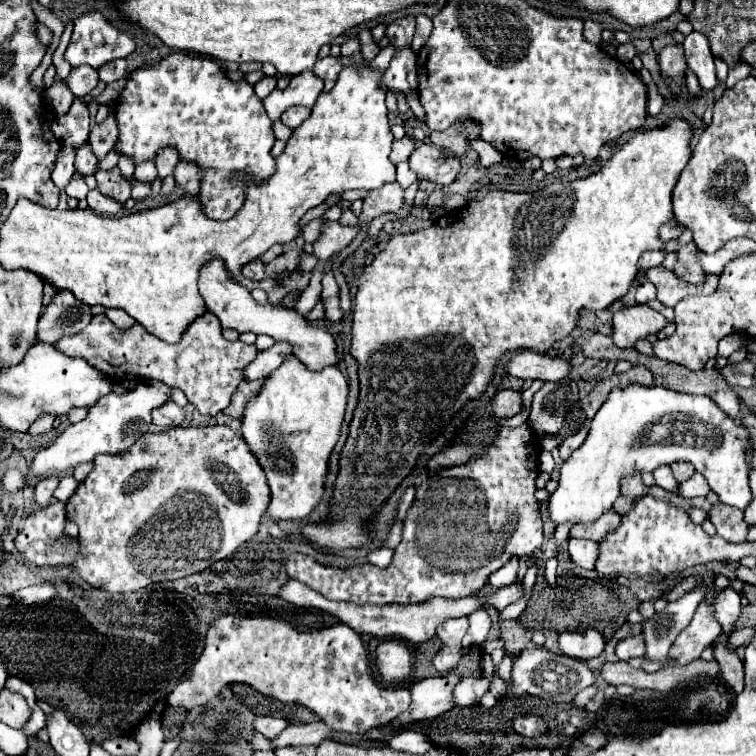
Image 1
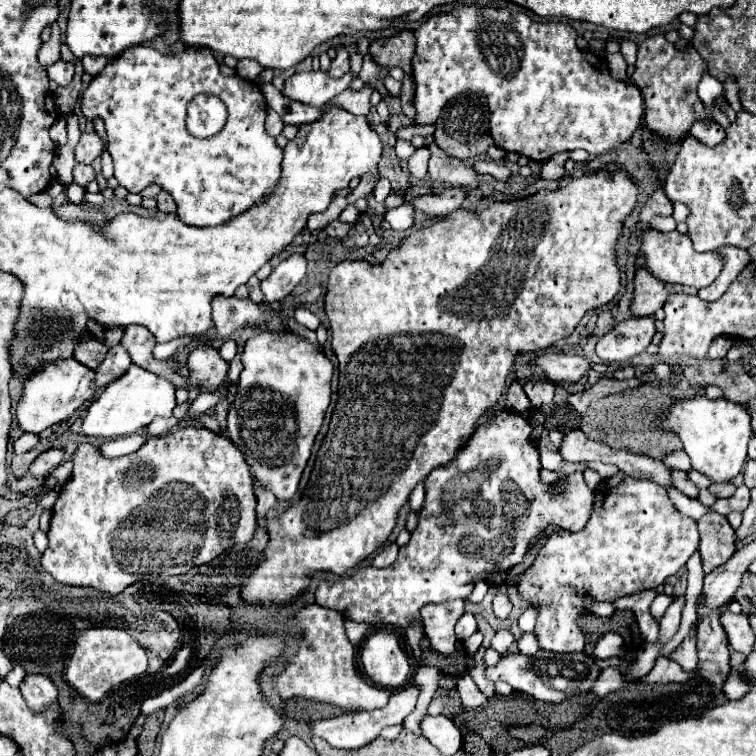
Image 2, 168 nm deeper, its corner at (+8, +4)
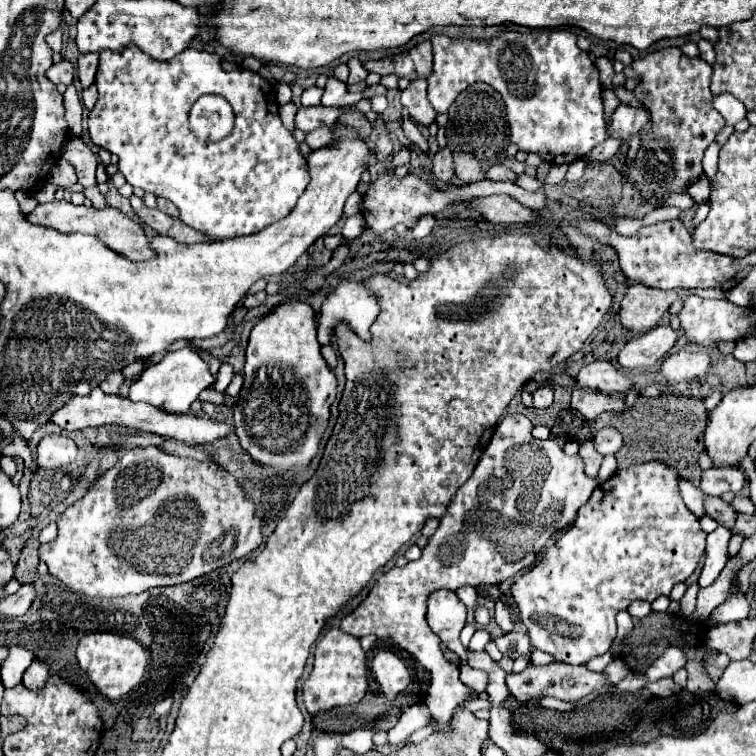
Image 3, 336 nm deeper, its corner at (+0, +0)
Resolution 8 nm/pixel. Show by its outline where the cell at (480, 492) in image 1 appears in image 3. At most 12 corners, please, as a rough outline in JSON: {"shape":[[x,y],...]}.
{"shape":[[500,420],[422,556],[342,618],[432,676],[448,732],[478,698],[424,618],[440,588],[500,584],[598,486],[580,456]]}

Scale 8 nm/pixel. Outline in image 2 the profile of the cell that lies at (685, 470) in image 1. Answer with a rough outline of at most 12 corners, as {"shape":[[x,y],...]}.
{"shape":[[672,468],[672,482],[682,494],[696,498],[698,488],[684,470]]}

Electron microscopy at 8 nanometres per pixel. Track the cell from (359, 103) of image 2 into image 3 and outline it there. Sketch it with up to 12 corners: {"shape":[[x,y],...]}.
{"shape":[[298,108],[296,126],[312,132],[336,124],[338,108]]}

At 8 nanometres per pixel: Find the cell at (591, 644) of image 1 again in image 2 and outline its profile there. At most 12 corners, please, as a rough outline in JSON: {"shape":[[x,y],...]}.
{"shape":[[624,472],[518,578],[548,652],[582,652],[582,594],[658,588],[698,548],[666,488]]}

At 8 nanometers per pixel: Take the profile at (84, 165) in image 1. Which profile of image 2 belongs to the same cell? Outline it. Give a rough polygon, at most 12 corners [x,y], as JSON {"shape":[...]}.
{"shape":[[88,164],[74,166],[74,182],[86,188],[94,180]]}

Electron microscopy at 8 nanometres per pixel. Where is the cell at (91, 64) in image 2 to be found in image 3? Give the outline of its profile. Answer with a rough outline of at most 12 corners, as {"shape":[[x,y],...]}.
{"shape":[[98,54],[78,56],[78,78],[82,88],[94,84]]}

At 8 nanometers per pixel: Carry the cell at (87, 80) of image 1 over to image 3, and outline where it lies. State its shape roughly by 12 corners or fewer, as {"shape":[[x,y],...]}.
{"shape":[[68,60],[52,64],[46,72],[50,82],[72,84],[72,64]]}

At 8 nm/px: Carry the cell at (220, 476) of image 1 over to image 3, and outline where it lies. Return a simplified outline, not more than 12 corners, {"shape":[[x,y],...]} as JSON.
{"shape":[[128,450],[40,562],[96,598],[250,554],[262,522],[212,462]]}

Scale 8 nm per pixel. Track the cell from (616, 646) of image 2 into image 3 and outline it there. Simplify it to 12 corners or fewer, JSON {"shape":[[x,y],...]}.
{"shape":[[610,652],[604,656],[592,658],[586,666],[592,672],[602,672],[610,662]]}

